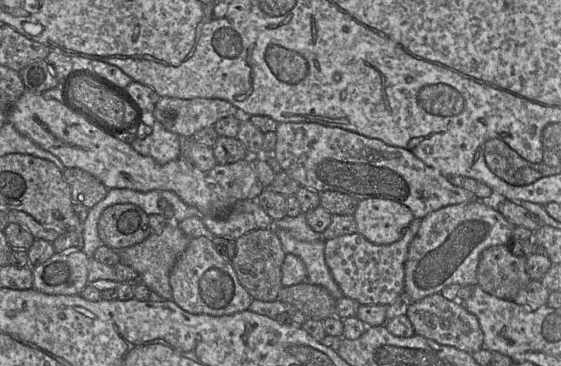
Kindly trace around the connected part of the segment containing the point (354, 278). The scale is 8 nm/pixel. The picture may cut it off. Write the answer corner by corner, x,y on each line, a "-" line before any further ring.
414,218
401,239
391,244
373,244
360,233
325,241
325,262
342,293
360,303
389,305
404,292
405,261
408,248
418,232
421,220

